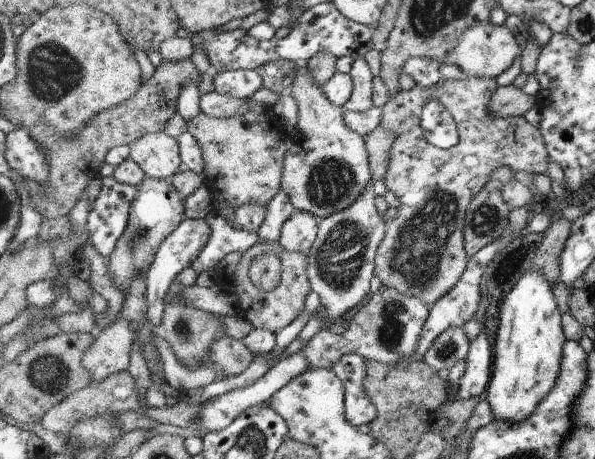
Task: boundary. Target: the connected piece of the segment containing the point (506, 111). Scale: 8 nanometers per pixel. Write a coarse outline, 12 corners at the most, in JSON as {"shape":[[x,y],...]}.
{"shape":[[512,84],[498,87],[490,99],[495,118],[525,116],[537,98]]}

